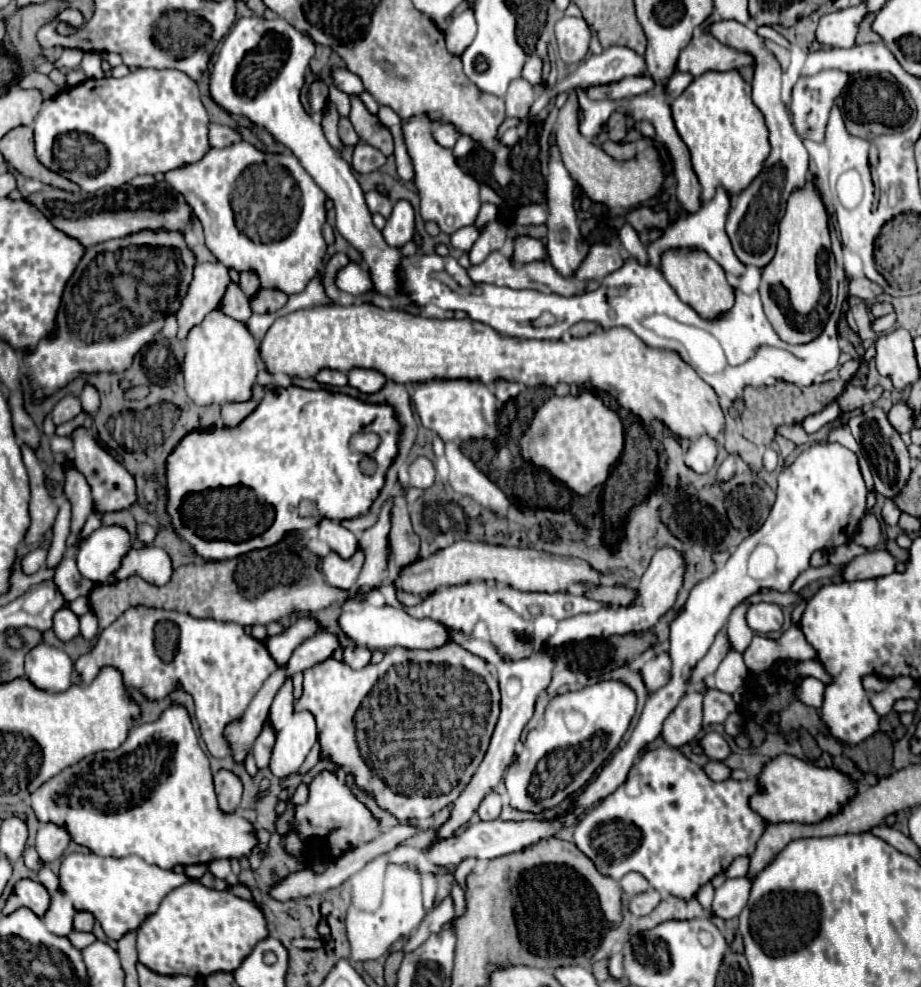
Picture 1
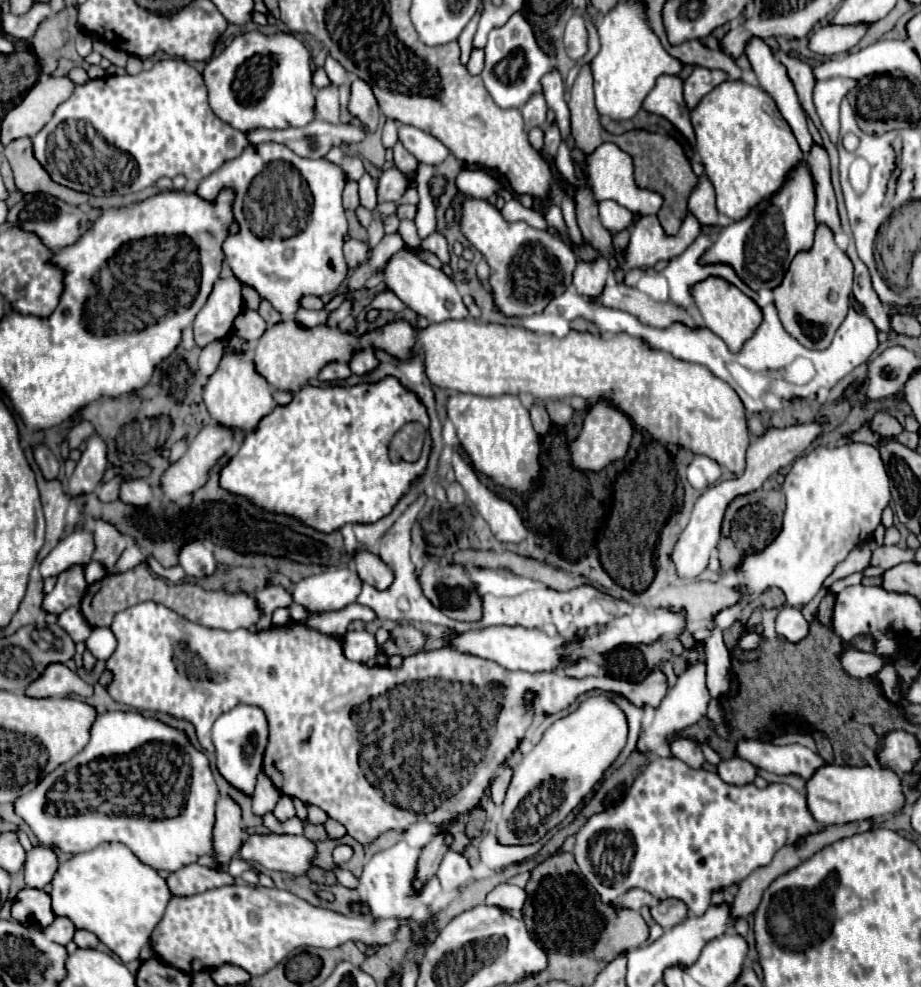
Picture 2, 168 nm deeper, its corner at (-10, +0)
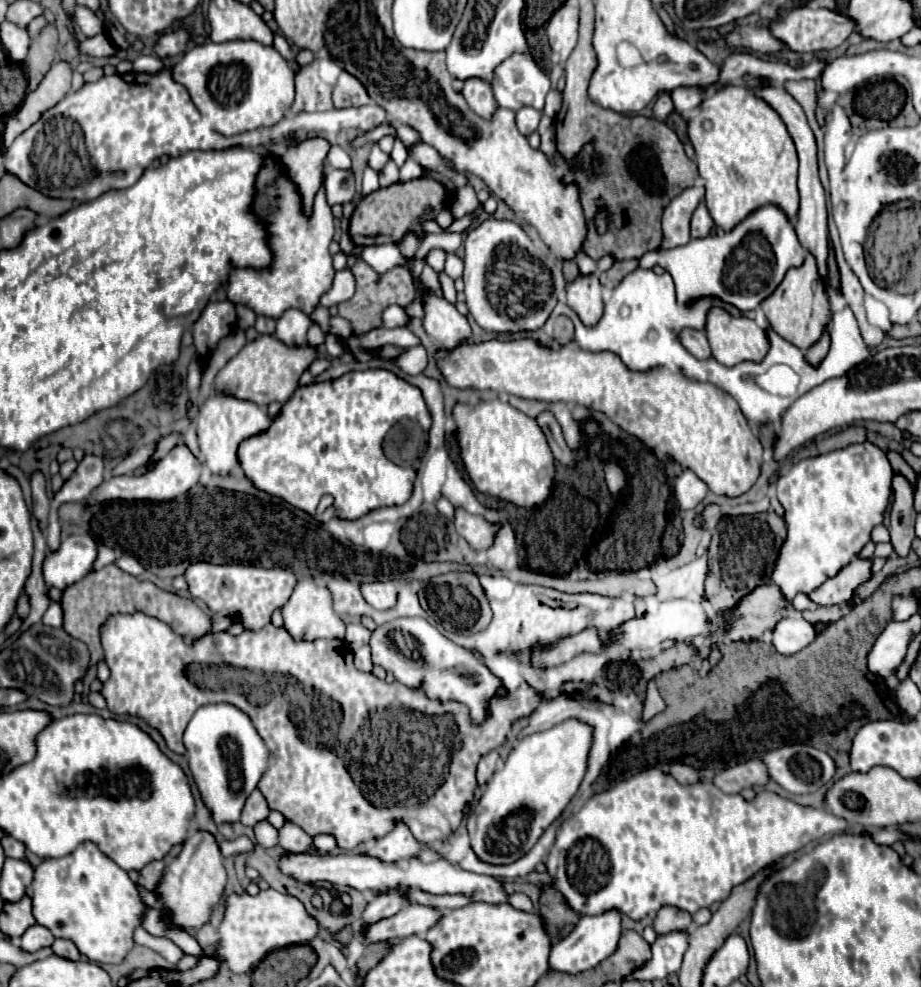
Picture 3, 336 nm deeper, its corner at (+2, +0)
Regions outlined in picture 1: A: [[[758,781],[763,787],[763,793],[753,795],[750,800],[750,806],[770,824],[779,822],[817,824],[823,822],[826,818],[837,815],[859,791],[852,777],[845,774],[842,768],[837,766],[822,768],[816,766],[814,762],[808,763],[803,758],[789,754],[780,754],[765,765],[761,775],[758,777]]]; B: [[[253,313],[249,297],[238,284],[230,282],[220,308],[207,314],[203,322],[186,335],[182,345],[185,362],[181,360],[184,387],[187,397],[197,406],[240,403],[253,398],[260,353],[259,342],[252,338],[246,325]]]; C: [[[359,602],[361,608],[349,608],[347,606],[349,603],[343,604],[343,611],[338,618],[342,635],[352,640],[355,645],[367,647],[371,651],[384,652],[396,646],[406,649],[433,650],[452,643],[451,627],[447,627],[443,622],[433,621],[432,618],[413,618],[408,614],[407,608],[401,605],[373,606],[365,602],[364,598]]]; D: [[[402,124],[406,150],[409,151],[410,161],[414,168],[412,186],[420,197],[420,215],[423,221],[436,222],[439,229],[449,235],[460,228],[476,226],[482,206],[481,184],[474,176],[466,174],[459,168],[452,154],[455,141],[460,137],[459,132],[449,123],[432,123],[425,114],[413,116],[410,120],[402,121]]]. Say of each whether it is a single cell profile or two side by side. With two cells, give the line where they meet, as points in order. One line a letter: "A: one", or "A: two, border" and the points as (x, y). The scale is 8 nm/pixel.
A: one
B: two, border (219, 309), (226, 315), (245, 324)
C: one
D: two, border (432, 123), (429, 129), (432, 137), (440, 145), (451, 149)

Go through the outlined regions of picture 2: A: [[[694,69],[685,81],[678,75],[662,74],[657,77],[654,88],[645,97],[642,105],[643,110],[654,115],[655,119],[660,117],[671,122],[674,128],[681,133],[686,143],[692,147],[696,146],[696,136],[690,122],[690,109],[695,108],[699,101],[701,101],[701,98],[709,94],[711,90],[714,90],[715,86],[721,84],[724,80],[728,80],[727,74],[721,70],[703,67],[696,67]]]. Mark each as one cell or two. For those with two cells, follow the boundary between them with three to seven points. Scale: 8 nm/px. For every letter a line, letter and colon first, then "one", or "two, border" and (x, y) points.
A: two, border (684, 81), (683, 98), (689, 109)

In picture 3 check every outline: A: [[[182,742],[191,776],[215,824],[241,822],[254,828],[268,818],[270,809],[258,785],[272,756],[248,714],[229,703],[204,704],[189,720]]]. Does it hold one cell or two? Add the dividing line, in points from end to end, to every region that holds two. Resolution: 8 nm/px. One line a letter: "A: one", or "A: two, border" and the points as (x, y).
A: two, border (257, 789), (245, 800), (239, 817), (240, 821)

